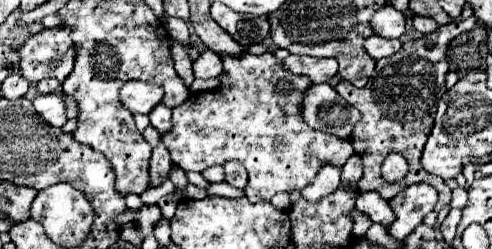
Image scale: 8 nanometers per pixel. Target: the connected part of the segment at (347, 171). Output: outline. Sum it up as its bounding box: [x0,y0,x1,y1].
[342,154,362,190]

